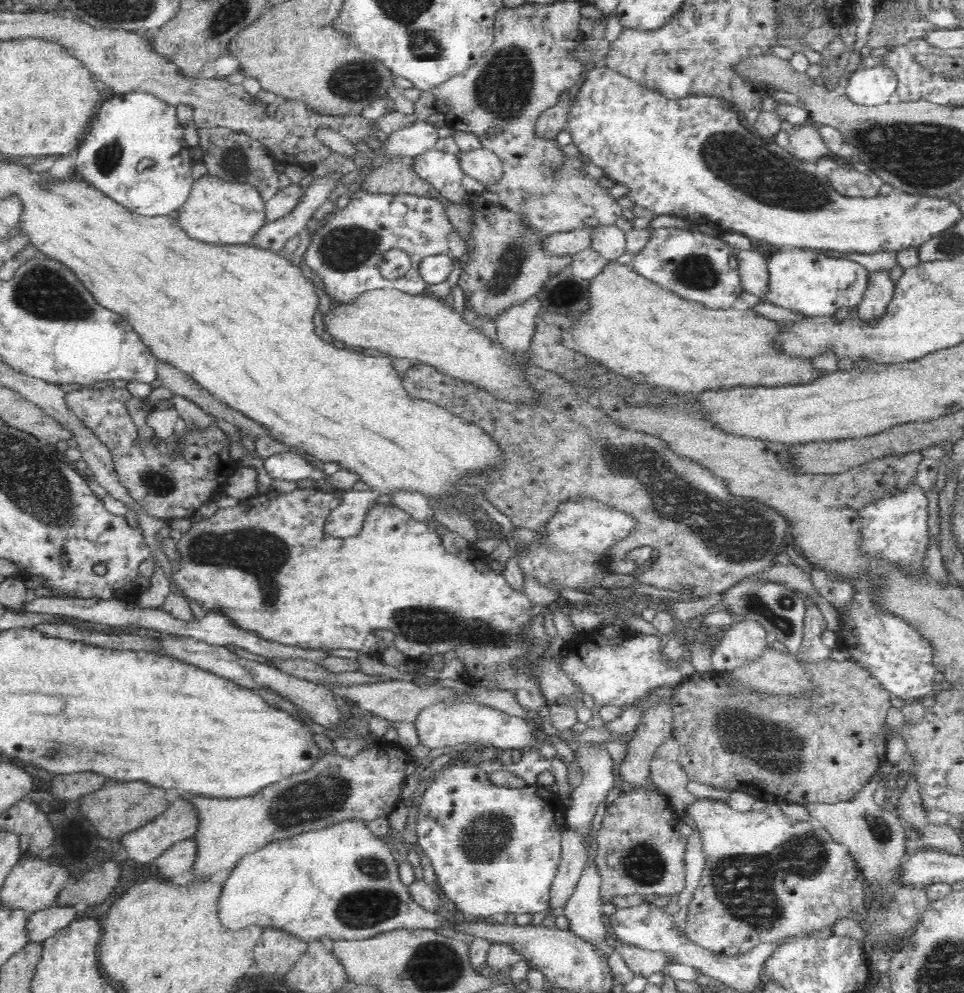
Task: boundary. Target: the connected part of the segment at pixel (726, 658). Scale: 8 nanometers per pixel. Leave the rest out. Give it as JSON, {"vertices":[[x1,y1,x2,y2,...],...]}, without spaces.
{"vertices":[[735,618,734,623,718,635,719,644,711,653,715,670,729,672,758,656,766,646,767,630,756,620]]}

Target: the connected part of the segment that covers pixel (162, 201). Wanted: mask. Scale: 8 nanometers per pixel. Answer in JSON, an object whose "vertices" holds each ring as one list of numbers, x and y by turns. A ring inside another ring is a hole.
{"vertices":[[134,91,126,94,116,93,114,98,110,98,110,100,105,100,102,104,99,104,96,115,90,121,88,129,82,137,81,144,77,151,78,155,75,163,76,170,74,172,78,177,86,181,89,185,92,185,95,189,103,192,107,197,118,202,118,204,125,206,128,210,147,217,165,217,168,214,172,214,172,212,176,212,176,210,180,209,186,202,191,192,191,188,195,183,191,169,194,160,189,153,189,146,186,145,184,140,184,126,181,125,180,121,177,119,177,108,164,102,162,99,156,98,153,94,144,91],[144,158,153,159,153,162,155,163,151,167,145,168,142,172,138,172,138,164,140,164,140,161,144,160]]}

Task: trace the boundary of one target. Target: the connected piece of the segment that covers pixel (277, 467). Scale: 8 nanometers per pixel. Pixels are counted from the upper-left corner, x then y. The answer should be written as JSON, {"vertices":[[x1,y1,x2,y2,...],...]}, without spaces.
{"vertices":[[280,452,263,460,267,473,273,478,282,480,304,480,311,478,322,481,325,474,320,468,314,468,306,456,294,452]]}

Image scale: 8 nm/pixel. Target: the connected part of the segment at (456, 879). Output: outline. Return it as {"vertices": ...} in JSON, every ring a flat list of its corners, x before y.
{"vertices":[[467,763,463,766,452,766,439,773,431,781,427,781,426,788,421,796,418,806,417,820,417,842,423,848,425,854,430,858,438,884,445,896,452,902,459,912,459,916,467,915,471,918,492,917,493,914,505,913,510,918,517,914,536,914,548,909,550,903,551,887,556,876,561,858,561,838,567,826,564,803,559,800,556,793,543,788,538,784,529,785,520,789,513,787,495,786,489,775,478,766]]}

